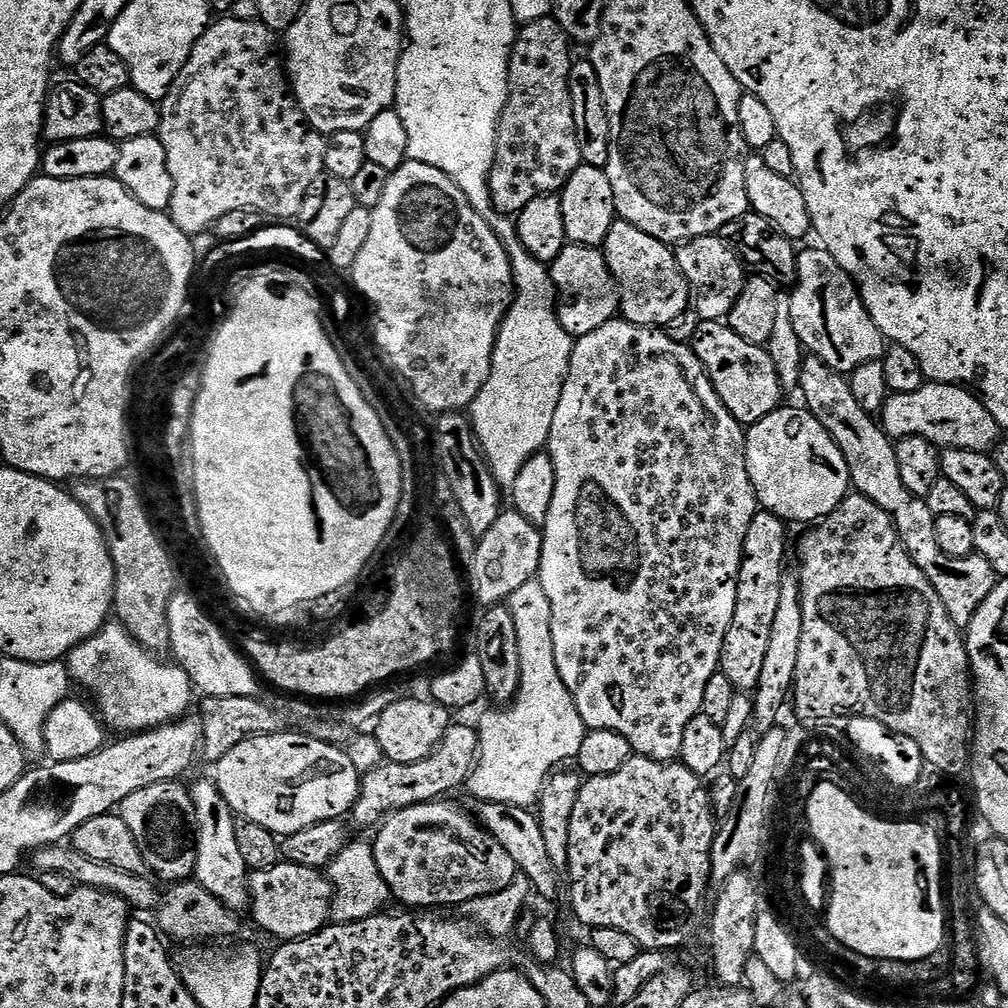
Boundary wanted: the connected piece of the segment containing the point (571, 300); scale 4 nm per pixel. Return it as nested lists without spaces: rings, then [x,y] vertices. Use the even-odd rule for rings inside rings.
[[[567,243],[562,254],[552,261],[550,271],[552,284],[564,311],[562,319],[569,329],[580,328],[581,333],[593,332],[598,330],[598,326],[606,326],[606,322],[617,319],[620,293],[616,290],[616,282],[612,279],[601,249]]]

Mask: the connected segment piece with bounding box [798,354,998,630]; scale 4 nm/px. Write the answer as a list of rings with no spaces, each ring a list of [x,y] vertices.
[[[811,354],[805,355],[801,362],[798,392],[799,395],[804,395],[803,407],[807,408],[810,414],[814,414],[814,418],[818,418],[818,422],[822,422],[822,426],[826,426],[830,438],[834,438],[834,442],[842,450],[842,458],[846,458],[846,466],[850,470],[851,487],[859,495],[870,498],[870,502],[874,502],[874,506],[882,506],[882,510],[886,510],[886,514],[890,514],[896,532],[900,535],[902,546],[908,551],[913,562],[920,567],[922,574],[926,574],[926,578],[930,582],[930,586],[934,586],[938,598],[942,598],[942,606],[946,606],[946,614],[952,619],[954,626],[961,630],[968,629],[974,614],[978,614],[982,602],[986,602],[986,598],[990,598],[994,586],[998,583],[994,566],[990,566],[990,562],[986,562],[986,558],[975,554],[966,558],[950,558],[950,554],[942,554],[942,546],[938,546],[938,537],[934,535],[937,513],[932,512],[931,506],[928,505],[929,501],[925,497],[915,496],[910,494],[910,490],[906,490],[906,485],[902,482],[902,473],[898,471],[898,454],[892,437],[884,431],[878,423],[877,417],[864,410],[861,403],[854,398],[849,381],[841,373],[833,372],[832,368],[826,366],[826,362],[822,362],[818,357]]]

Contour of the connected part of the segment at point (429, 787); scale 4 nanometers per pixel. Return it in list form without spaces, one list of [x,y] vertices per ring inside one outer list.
[[[449,723],[442,742],[432,751],[432,755],[422,758],[422,762],[394,764],[384,762],[380,767],[363,773],[360,781],[360,796],[352,807],[350,820],[353,825],[368,828],[379,825],[393,812],[409,808],[415,804],[430,804],[434,800],[447,797],[447,792],[455,788],[463,789],[468,776],[476,766],[476,756],[480,753],[480,734],[468,724]]]

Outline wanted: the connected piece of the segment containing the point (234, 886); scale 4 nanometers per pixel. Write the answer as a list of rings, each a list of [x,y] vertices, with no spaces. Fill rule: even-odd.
[[[215,782],[192,784],[190,788],[196,811],[196,875],[195,883],[202,885],[218,902],[240,914],[249,907],[248,876],[246,858],[238,851],[237,817],[222,798]]]

